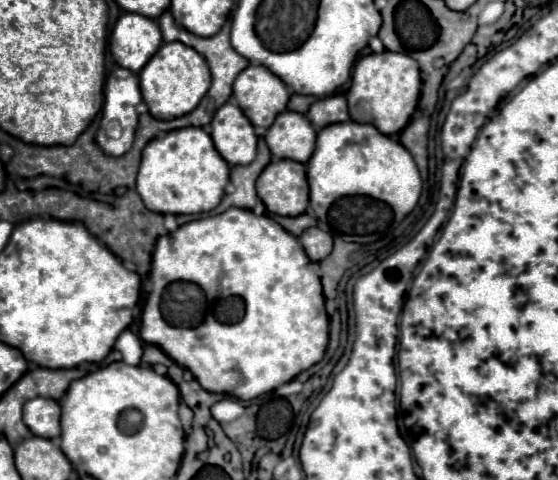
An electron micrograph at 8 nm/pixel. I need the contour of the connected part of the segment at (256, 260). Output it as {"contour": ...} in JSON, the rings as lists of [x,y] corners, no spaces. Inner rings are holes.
{"contour":[[[230,207],[220,215],[184,223],[174,233],[158,237],[152,257],[150,281],[152,281],[152,293],[148,294],[145,301],[140,337],[150,345],[160,347],[178,365],[190,369],[206,391],[238,399],[254,399],[262,393],[274,391],[280,385],[296,379],[302,371],[310,369],[324,357],[324,351],[328,347],[328,315],[324,309],[320,277],[312,269],[312,261],[306,257],[298,239],[266,215],[258,217],[250,209]],[[204,293],[208,299],[216,299],[208,316],[206,316],[208,303]],[[232,295],[244,299],[246,305],[244,321],[230,323]]]}

